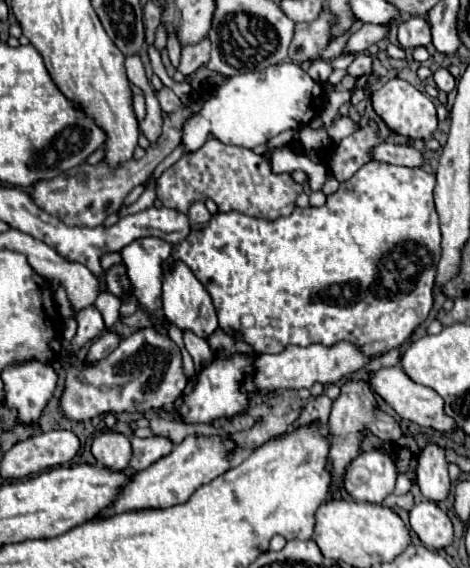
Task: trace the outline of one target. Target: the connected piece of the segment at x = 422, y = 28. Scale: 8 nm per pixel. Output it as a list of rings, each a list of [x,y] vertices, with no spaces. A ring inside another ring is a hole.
[[[411,16],[399,26],[399,42],[405,50],[415,46],[427,46],[431,42],[431,30],[423,16]]]

